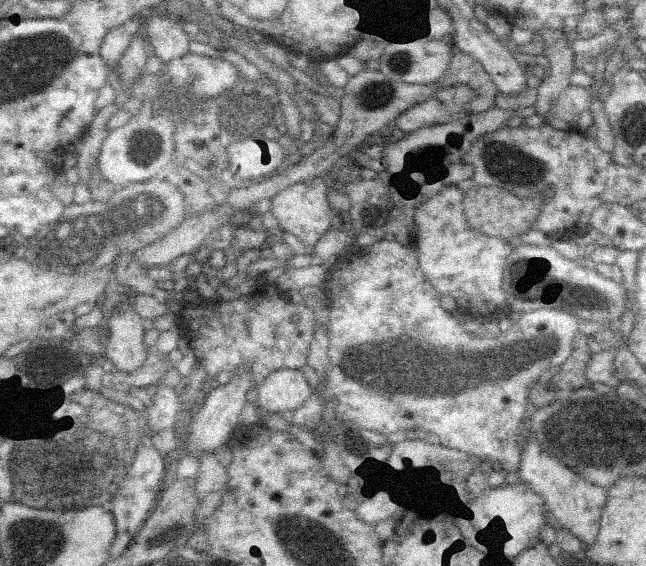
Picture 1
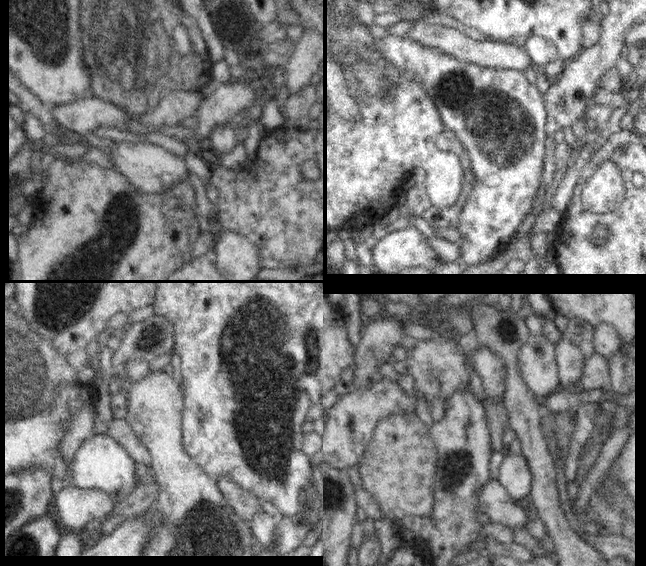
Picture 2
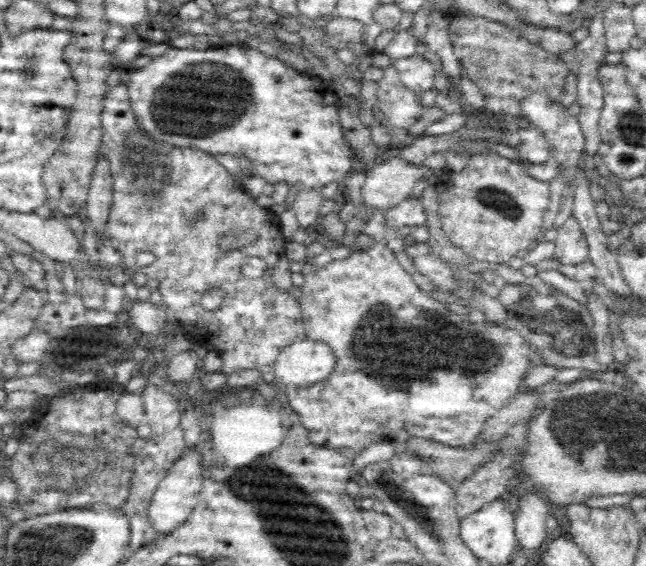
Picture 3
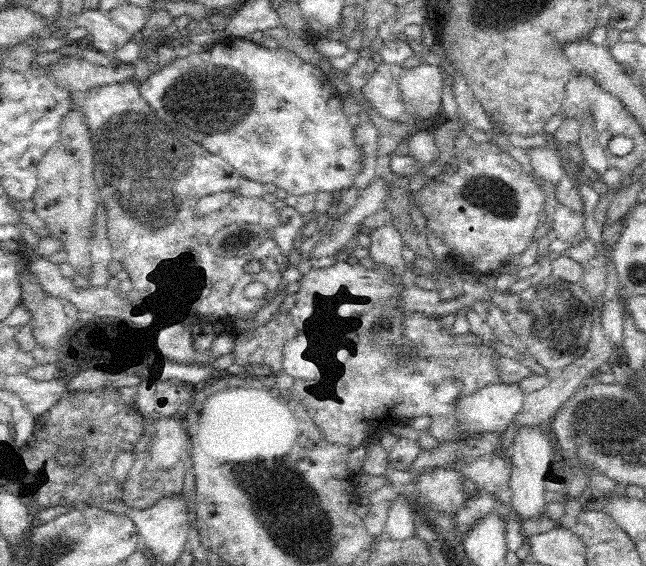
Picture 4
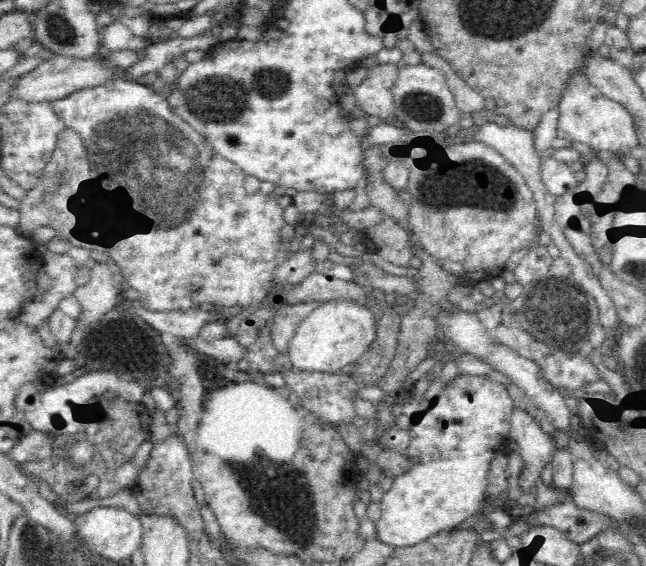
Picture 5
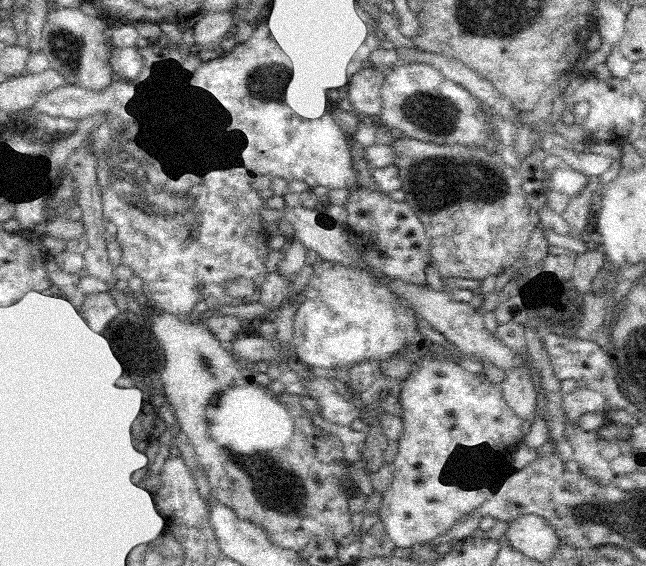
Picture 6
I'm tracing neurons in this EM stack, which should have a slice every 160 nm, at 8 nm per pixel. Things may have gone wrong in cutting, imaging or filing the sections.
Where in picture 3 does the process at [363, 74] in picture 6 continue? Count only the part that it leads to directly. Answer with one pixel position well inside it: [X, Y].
[402, 107]

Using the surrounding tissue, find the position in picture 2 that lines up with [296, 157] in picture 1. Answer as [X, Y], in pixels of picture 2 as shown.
[449, 235]

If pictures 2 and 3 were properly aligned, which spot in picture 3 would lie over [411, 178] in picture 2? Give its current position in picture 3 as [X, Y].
[236, 190]

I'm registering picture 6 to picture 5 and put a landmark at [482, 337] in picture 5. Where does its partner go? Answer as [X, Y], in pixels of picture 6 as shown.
[482, 337]

